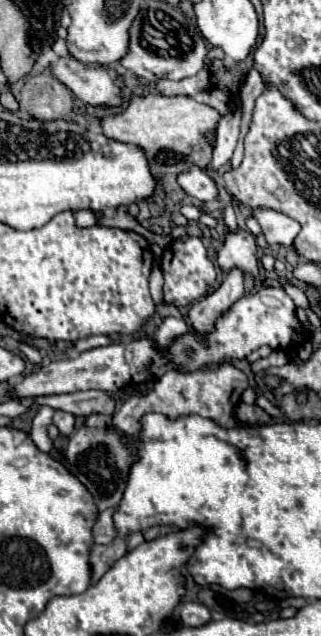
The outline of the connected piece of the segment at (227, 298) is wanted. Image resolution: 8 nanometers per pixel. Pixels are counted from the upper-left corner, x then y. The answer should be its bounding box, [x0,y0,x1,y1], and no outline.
[188,269,244,333]

